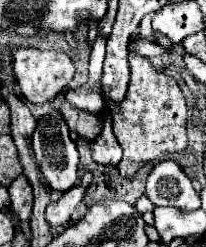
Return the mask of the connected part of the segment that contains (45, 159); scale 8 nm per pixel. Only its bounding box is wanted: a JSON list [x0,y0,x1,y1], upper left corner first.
[32,107,78,191]

